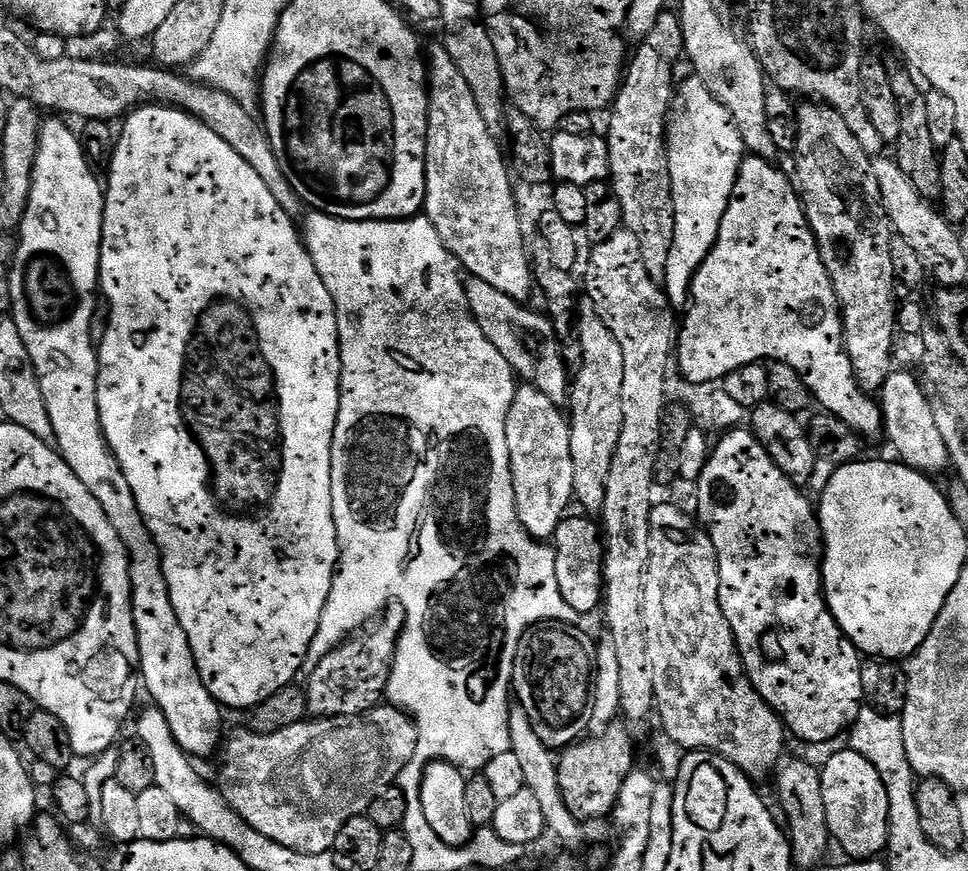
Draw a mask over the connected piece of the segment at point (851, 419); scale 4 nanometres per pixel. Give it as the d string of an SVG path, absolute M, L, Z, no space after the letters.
M751 154L745 155L738 182L734 182L734 194L730 198L730 206L726 206L726 218L722 218L722 226L718 230L718 242L710 250L710 254L698 266L698 270L692 279L692 295L688 302L688 307L682 316L682 323L678 328L678 339L674 345L674 364L680 367L680 372L692 384L708 384L711 380L723 381L726 374L738 370L738 366L747 364L758 364L761 362L786 362L786 366L794 366L798 374L802 374L802 382L810 386L812 395L819 407L831 414L842 418L854 431L862 437L880 436L884 431L884 414L875 399L869 393L860 389L860 384L856 381L854 366L850 366L850 358L844 349L844 319L840 317L840 304L836 301L836 291L832 285L832 280L828 277L828 271L823 262L820 261L820 251L816 245L816 239L812 233L812 227L808 224L808 219L804 217L804 205L800 203L800 194L794 183L793 177L788 176L777 165L770 160L763 160L760 156Z

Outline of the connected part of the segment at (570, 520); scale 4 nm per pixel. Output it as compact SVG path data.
M569 515L558 526L554 537L556 573L562 598L578 614L592 612L601 607L604 598L604 541L595 519L587 515Z

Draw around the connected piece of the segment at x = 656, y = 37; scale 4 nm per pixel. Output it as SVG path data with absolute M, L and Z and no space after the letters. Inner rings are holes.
M665 10L654 22L653 29L644 40L639 41L636 53L631 53L626 64L624 79L620 81L620 89L610 108L612 117L608 120L608 153L610 154L610 183L612 190L618 194L618 202L622 202L624 215L623 227L633 232L642 246L642 262L646 262L646 270L658 282L663 281L667 259L670 258L670 246L674 242L674 198L670 182L670 166L668 165L668 115L674 107L674 89L678 84L676 63L684 56L684 35L682 22L675 11Z

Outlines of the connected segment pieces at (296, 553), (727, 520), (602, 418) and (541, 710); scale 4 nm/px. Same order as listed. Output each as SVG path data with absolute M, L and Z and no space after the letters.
M167 104L143 105L127 113L123 124L124 129L119 129L118 132L112 165L106 169L106 191L104 193L100 287L103 299L108 300L112 313L105 340L98 345L100 373L96 393L98 394L100 421L104 436L108 439L108 447L116 455L120 469L126 474L126 482L130 482L130 490L134 490L134 502L138 502L138 510L160 548L162 566L166 574L166 586L170 590L170 602L174 602L174 614L178 614L178 622L182 622L182 630L186 630L186 638L190 642L190 650L194 654L194 662L198 666L198 674L206 690L210 690L212 697L225 709L250 710L255 704L266 702L266 698L278 694L278 690L293 683L297 679L296 675L301 675L306 662L306 654L310 650L310 642L314 642L314 634L318 634L318 626L322 622L322 610L326 610L326 602L330 598L330 590L340 562L340 543L334 526L334 502L332 501L332 439L340 405L340 339L338 338L336 307L330 298L330 290L326 290L326 282L322 282L310 258L297 221L289 216L286 210L282 210L282 206L278 206L278 198L274 198L274 194L270 194L269 188L266 187L266 182L258 178L258 170L254 170L254 166L250 166L250 162L246 162L246 158L242 158L242 154L238 154L238 150L234 150L230 142L220 138L197 116L192 116L180 108L173 108Z
M741 426L723 433L720 441L715 441L708 457L708 464L702 470L698 487L700 487L700 512L704 515L703 523L706 531L712 537L714 550L716 551L716 561L720 567L720 605L722 614L732 627L732 633L736 639L736 645L740 651L740 657L744 663L744 668L748 671L748 677L753 686L756 687L757 694L767 702L776 715L784 722L784 727L789 733L792 732L800 740L805 740L808 744L824 744L827 740L832 740L835 736L840 736L851 729L853 722L858 718L860 709L865 707L864 691L862 690L862 653L850 643L843 630L838 626L838 622L832 617L832 612L824 600L824 581L822 579L822 533L817 509L803 496L801 489L766 454L762 442L747 427Z
M586 298L578 305L578 334L582 338L584 353L570 384L570 458L574 458L572 495L578 504L580 500L585 513L600 514L604 510L614 450L618 450L618 438L622 434L622 346L618 346L618 338L606 330L606 322L598 318L594 302Z
M545 620L532 625L522 634L518 654L514 658L512 691L518 701L518 707L526 710L534 726L534 734L538 734L538 738L542 738L542 742L550 750L563 750L568 745L577 743L590 728L594 657L598 644L595 639L592 641L582 629L575 628L576 626L575 623L563 620Z

